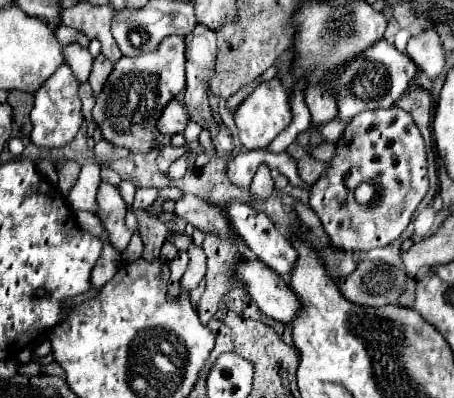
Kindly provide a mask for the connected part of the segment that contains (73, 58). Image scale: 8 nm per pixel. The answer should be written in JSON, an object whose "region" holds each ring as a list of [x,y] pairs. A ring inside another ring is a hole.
{"region":[[[70,43],[64,47],[62,53],[64,53],[64,61],[68,63],[68,67],[72,67],[72,73],[76,75],[76,79],[84,83],[92,67],[92,55],[88,53],[88,49],[82,49],[78,43]]]}

